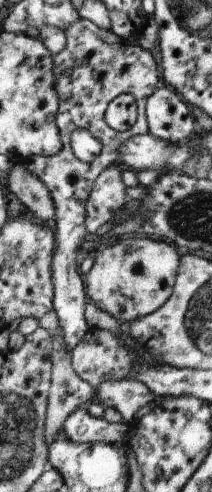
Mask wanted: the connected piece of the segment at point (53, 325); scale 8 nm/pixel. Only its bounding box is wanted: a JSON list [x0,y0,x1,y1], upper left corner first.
[39,309,96,449]

